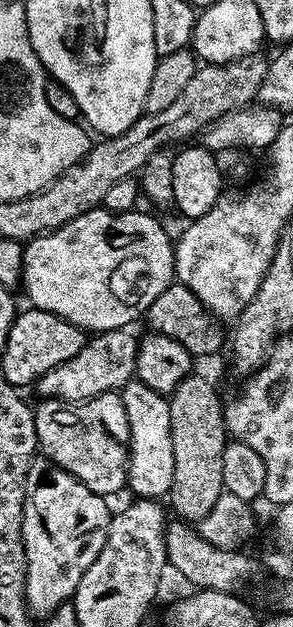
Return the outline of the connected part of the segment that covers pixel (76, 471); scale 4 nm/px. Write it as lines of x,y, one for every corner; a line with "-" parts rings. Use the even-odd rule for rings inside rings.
106,391
83,403
44,398
35,403
37,447
46,458
65,469
93,493
112,497
127,487
129,417
125,417
122,394

